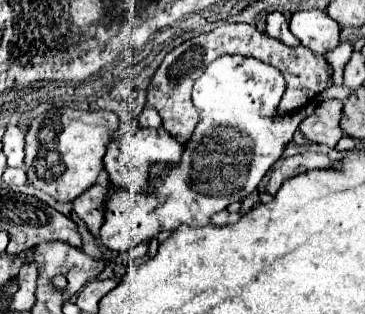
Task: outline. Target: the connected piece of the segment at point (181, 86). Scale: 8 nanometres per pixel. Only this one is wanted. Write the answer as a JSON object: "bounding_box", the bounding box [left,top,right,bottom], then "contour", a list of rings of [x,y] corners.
{"bounding_box":[146,24,330,142],"contour":[[[224,24],[212,32],[200,34],[184,44],[180,44],[178,48],[174,48],[172,52],[166,54],[166,58],[162,60],[160,68],[156,70],[150,86],[148,86],[148,100],[146,106],[158,110],[160,118],[162,118],[162,126],[180,142],[188,142],[188,138],[192,136],[192,130],[196,128],[198,122],[198,114],[196,108],[190,102],[190,92],[192,92],[192,84],[198,78],[198,74],[204,72],[204,68],[214,62],[216,58],[220,58],[222,54],[242,54],[242,56],[252,56],[258,58],[262,62],[268,62],[272,66],[276,66],[282,74],[284,80],[288,84],[284,98],[280,102],[280,112],[292,112],[298,110],[302,106],[306,106],[314,96],[318,96],[324,88],[330,86],[330,72],[328,72],[328,64],[324,60],[322,54],[314,54],[312,50],[304,48],[304,46],[286,46],[284,42],[258,32],[254,26],[250,24]]]}

